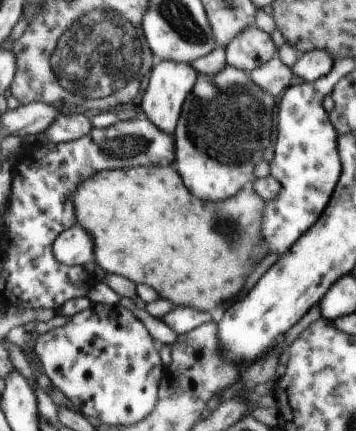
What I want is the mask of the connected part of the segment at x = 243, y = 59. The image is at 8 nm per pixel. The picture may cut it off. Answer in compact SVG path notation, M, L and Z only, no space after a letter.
M255 24L240 32L225 49L228 64L247 72L277 54L276 44L270 34Z

